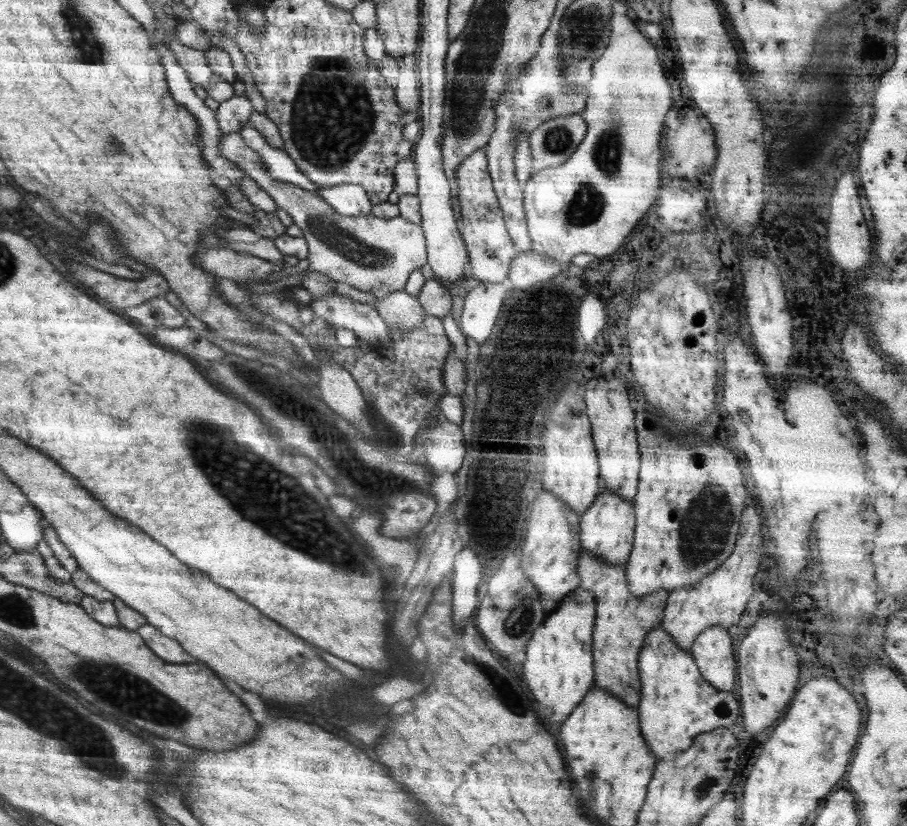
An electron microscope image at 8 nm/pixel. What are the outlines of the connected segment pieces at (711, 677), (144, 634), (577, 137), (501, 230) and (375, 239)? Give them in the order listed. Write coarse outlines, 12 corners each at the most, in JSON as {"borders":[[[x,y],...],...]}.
{"borders":[[[727,629],[698,634],[691,653],[705,681],[732,692],[737,662]],[[146,623],[137,630],[154,654],[176,664],[194,664],[181,643]],[[580,113],[529,137],[534,172],[566,162],[586,134]],[[467,156],[454,188],[469,274],[502,282],[517,255],[487,169]],[[239,132],[219,149],[291,216],[308,272],[382,300],[426,264],[420,225],[336,213],[273,179]]]}

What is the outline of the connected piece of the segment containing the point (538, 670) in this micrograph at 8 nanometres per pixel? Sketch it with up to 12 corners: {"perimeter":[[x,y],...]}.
{"perimeter":[[578,586],[526,643],[550,722],[594,686],[596,601]]}

